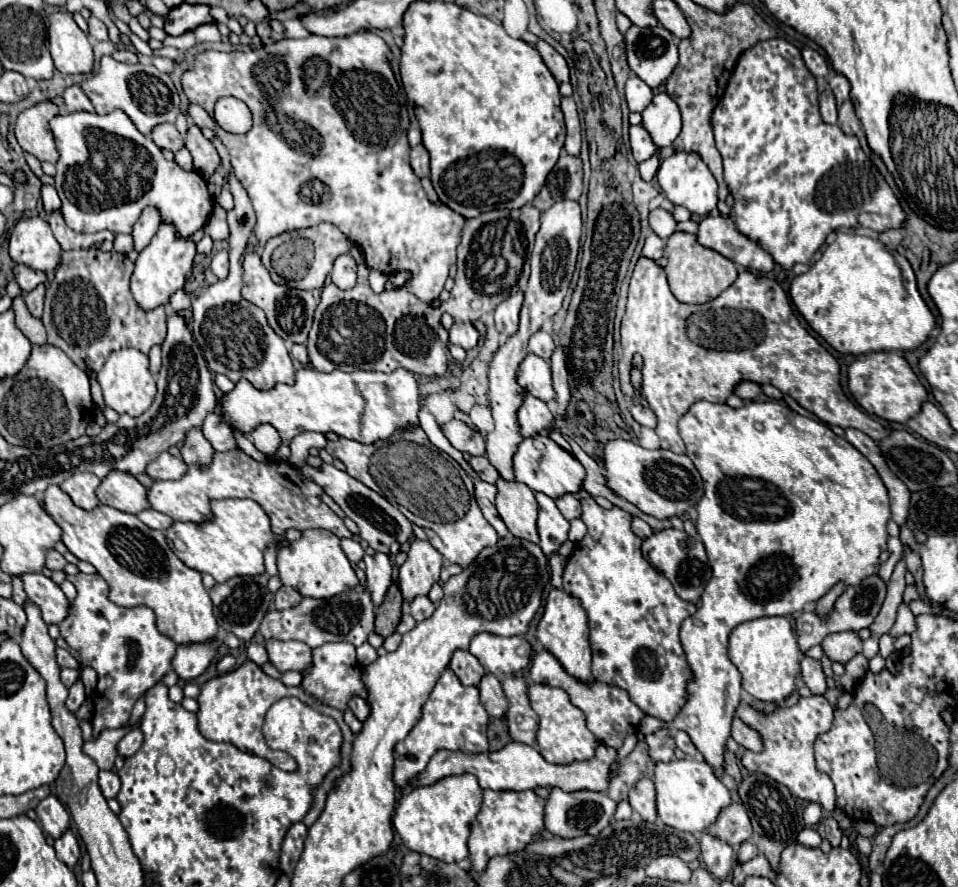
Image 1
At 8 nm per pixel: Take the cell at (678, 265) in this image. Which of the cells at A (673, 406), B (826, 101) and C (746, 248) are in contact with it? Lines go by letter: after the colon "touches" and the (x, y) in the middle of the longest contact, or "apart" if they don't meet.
A: touches (696, 303)
B: apart
C: touches (716, 251)

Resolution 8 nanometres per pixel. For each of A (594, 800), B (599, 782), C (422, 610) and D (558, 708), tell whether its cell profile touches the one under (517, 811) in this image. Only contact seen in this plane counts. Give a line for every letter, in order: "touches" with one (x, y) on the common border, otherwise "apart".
A: touches (544, 816)
B: touches (508, 789)
C: apart
D: apart

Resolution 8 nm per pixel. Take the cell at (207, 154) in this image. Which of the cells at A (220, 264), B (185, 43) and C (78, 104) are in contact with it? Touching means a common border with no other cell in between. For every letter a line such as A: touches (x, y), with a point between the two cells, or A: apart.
A: apart
B: apart
C: apart

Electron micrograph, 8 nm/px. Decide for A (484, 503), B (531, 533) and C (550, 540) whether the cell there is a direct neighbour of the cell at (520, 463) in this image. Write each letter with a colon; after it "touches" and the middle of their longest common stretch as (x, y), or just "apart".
A: apart
B: touches (525, 485)
C: touches (545, 494)

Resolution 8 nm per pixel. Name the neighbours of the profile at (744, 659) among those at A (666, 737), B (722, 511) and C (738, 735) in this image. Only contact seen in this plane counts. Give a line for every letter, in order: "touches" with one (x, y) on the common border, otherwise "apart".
A: apart
B: touches (728, 642)
C: apart

